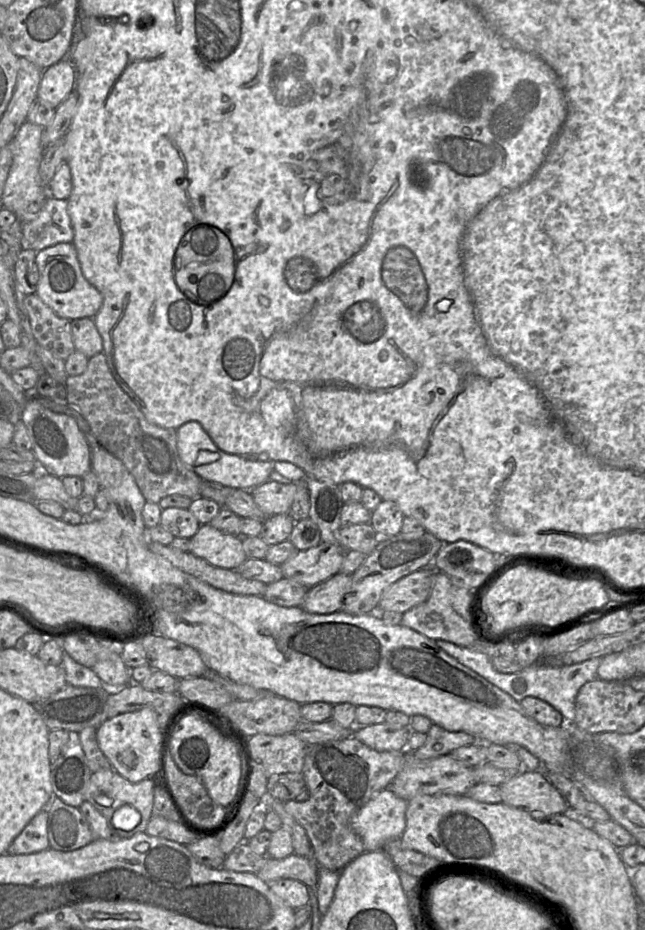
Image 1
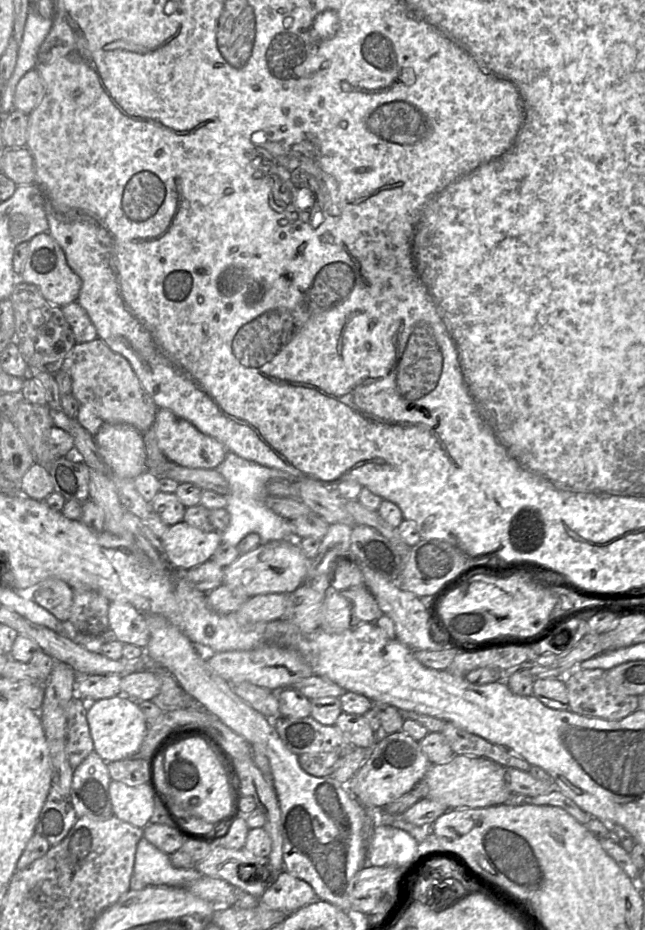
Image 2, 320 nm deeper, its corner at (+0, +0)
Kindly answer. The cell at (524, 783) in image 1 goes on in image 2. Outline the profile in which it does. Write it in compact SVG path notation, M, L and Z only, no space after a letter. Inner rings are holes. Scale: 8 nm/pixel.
M455 755L446 764L432 764L424 781L428 785L426 798L446 805L449 809L475 809L501 805L511 795L502 765L480 757Z

